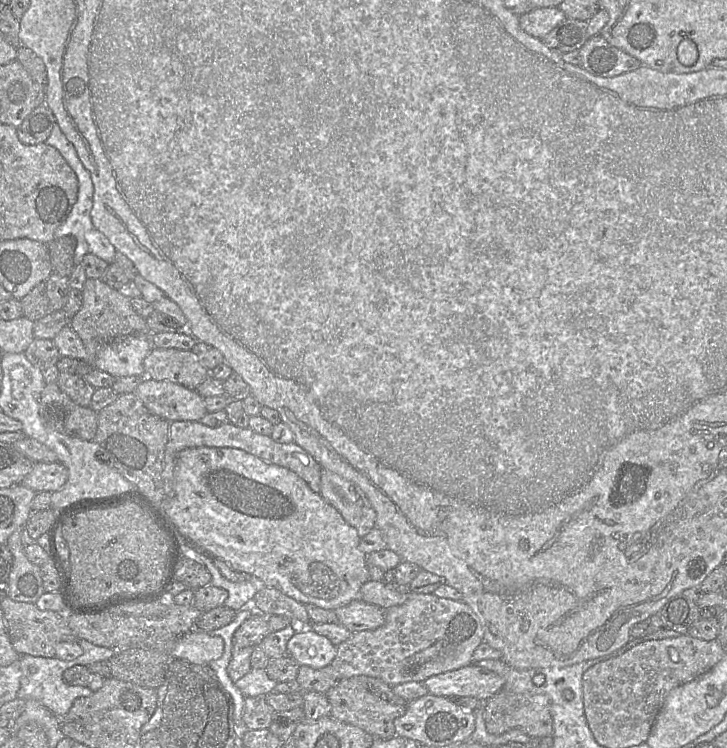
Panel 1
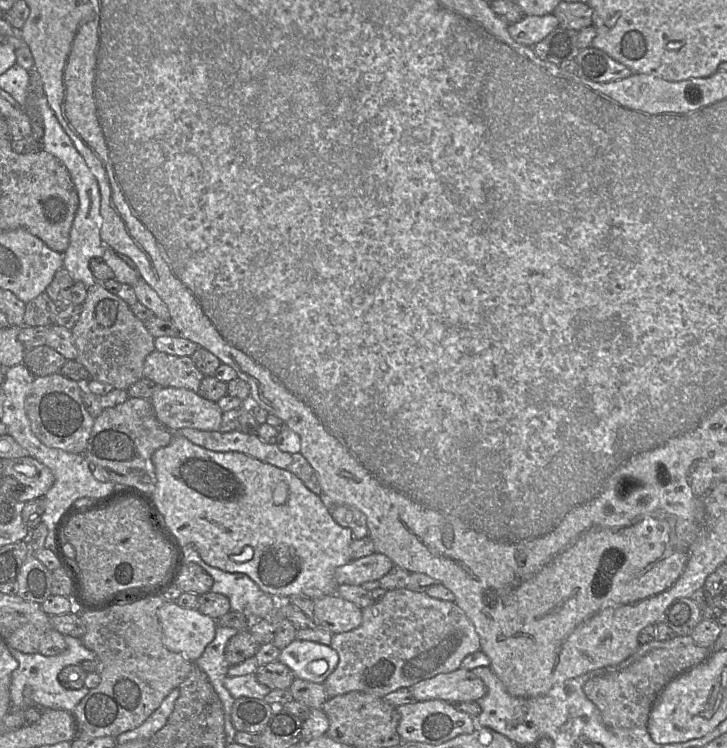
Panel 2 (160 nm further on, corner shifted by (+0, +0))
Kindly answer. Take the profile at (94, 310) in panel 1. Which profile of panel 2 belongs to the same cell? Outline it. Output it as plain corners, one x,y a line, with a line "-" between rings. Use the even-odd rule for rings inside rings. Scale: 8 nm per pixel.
97,281
88,287
80,318
71,331
78,352
76,361
88,370
91,379
127,390
144,377
144,362
155,350
155,338
129,304
108,291
102,283

